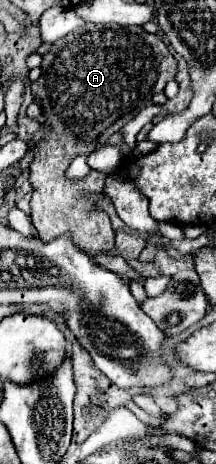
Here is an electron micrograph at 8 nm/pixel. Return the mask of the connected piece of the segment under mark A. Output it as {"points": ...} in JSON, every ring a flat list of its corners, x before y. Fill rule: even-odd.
{"points":[[86,25,62,39,56,41,54,49,44,55,42,61,42,75,38,81,32,83,32,93,36,99,40,99,46,115,46,123,36,133,34,141,34,161,30,165,30,181,34,187,34,195,30,201,30,219,32,225,38,231,38,237,44,243,50,243,52,239,64,235,70,231,72,243,84,251,90,257,96,257,100,253,110,253,114,247,114,229,110,225,110,219,104,211,100,211,96,205,92,205,92,193,100,193,104,189,104,173,90,171,90,175,82,181,68,181,64,177,66,167,70,161,80,155,94,149,96,137,114,123,120,115,130,113,142,105,148,105,154,93,162,93,166,83,174,79,176,75,176,59,168,51,168,47,162,43,158,35,146,33,142,27,122,27,122,25],[80,191,84,191,84,197,78,197]]}

